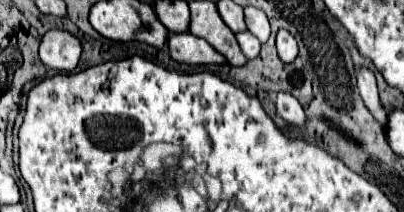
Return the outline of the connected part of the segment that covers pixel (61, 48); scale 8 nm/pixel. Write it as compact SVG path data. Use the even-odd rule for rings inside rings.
M48 31L40 43L40 59L56 71L74 71L82 53L80 41L68 31Z

